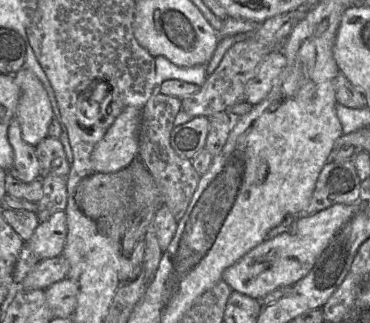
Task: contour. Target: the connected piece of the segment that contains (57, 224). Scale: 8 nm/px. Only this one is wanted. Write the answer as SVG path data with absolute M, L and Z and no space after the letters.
M58 211L47 221L40 223L26 243L41 261L62 255L66 237L66 212Z

